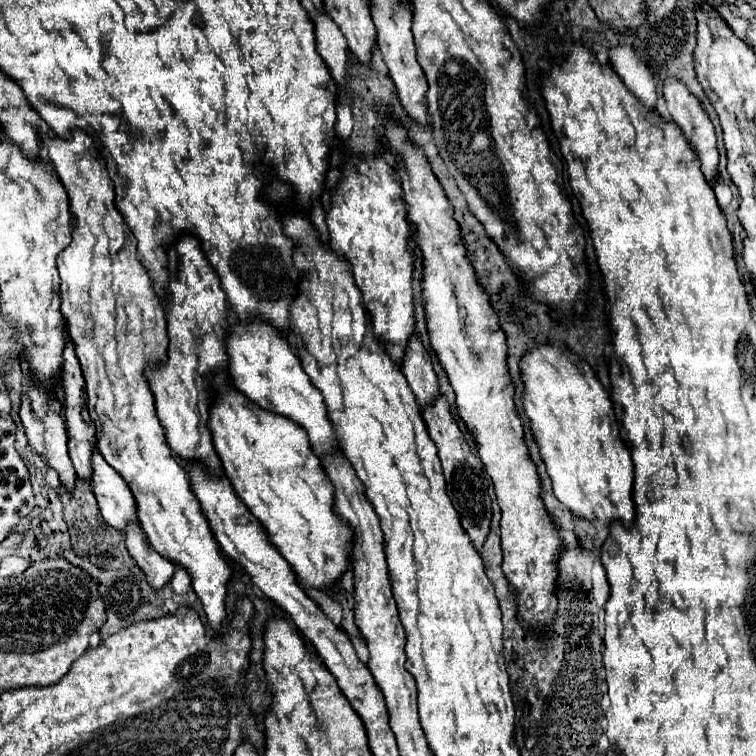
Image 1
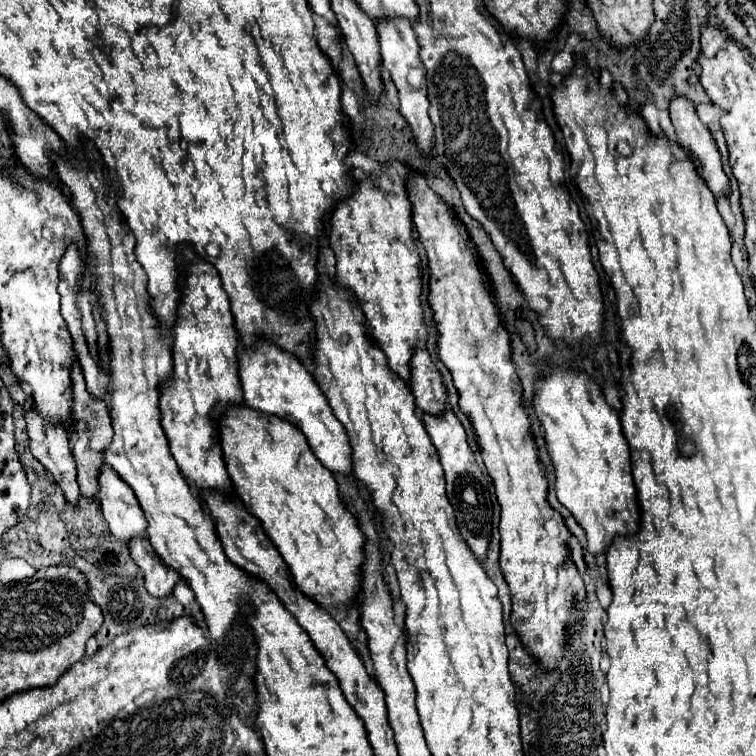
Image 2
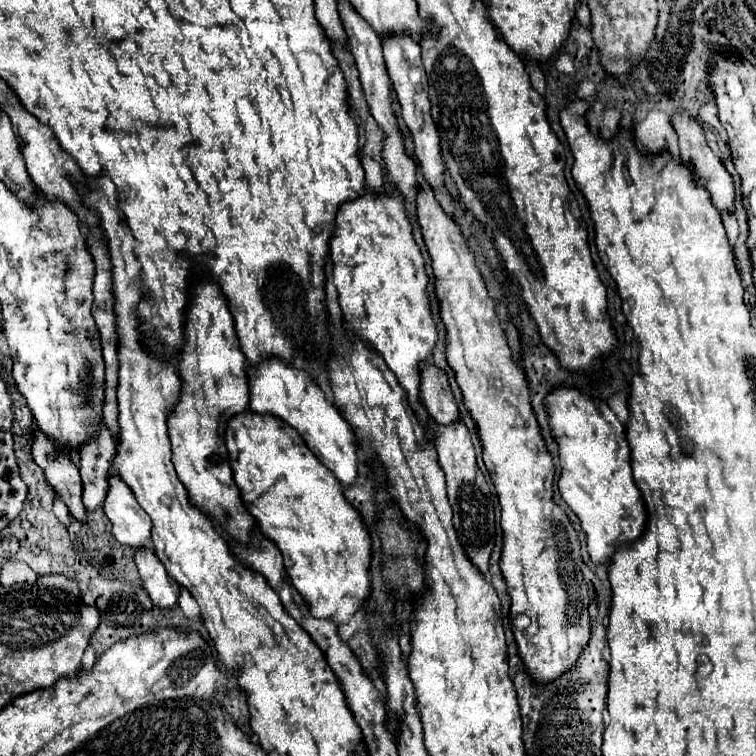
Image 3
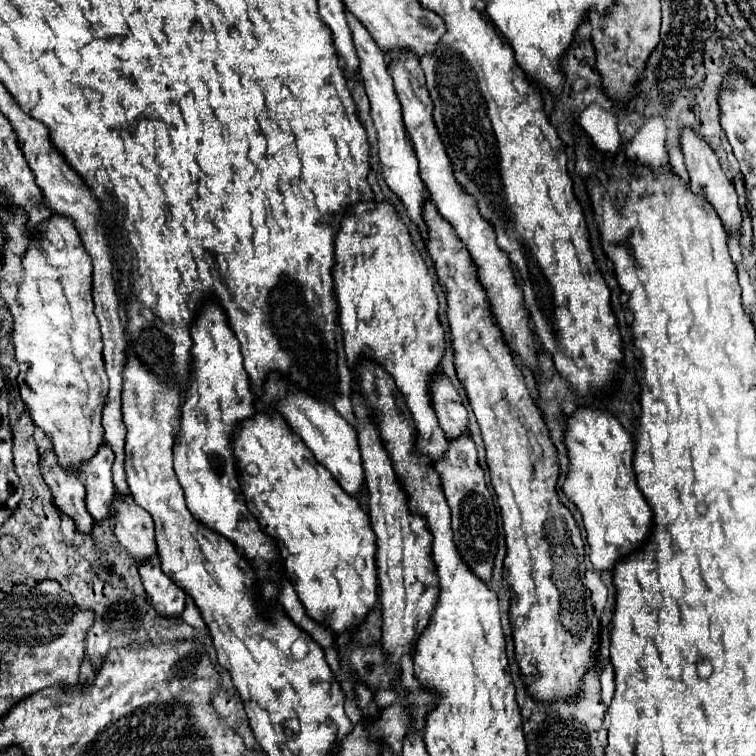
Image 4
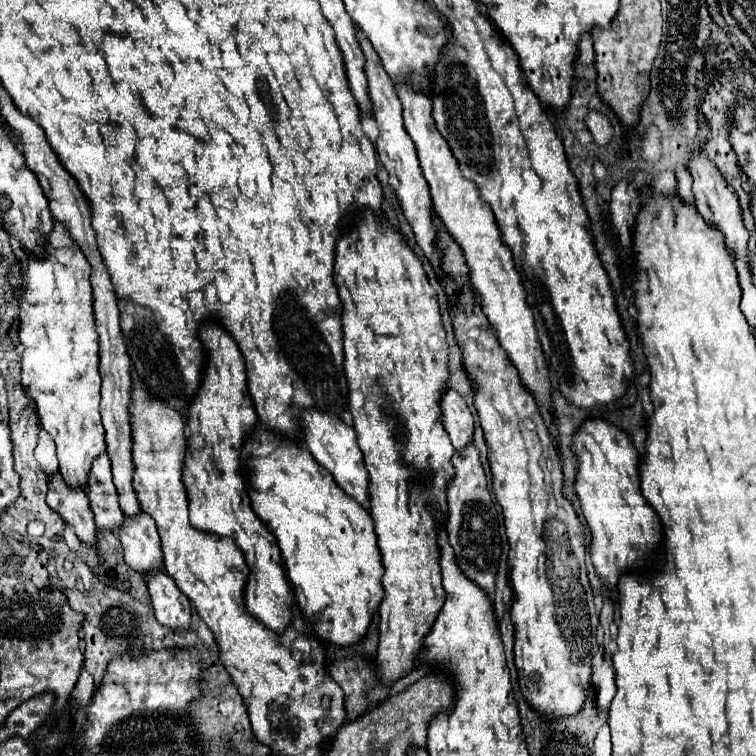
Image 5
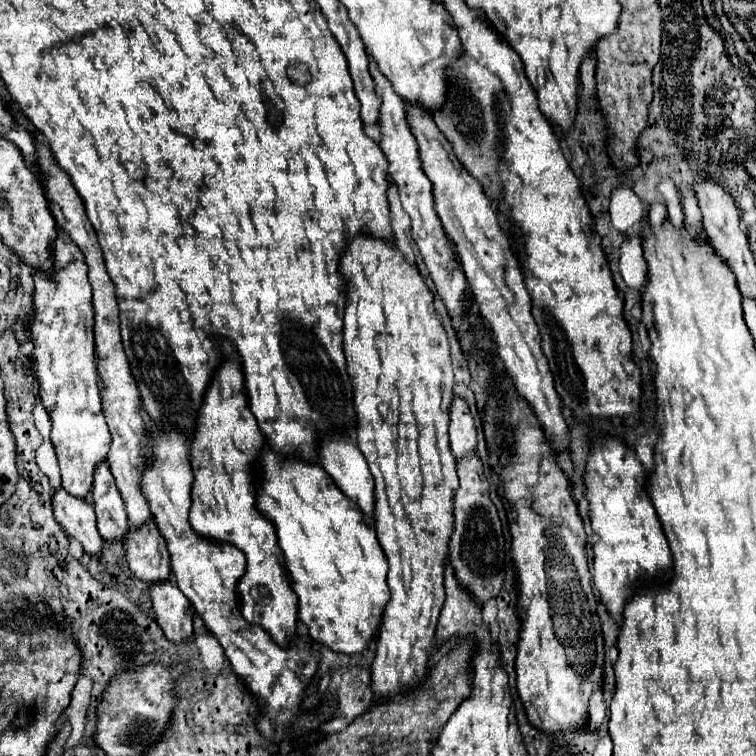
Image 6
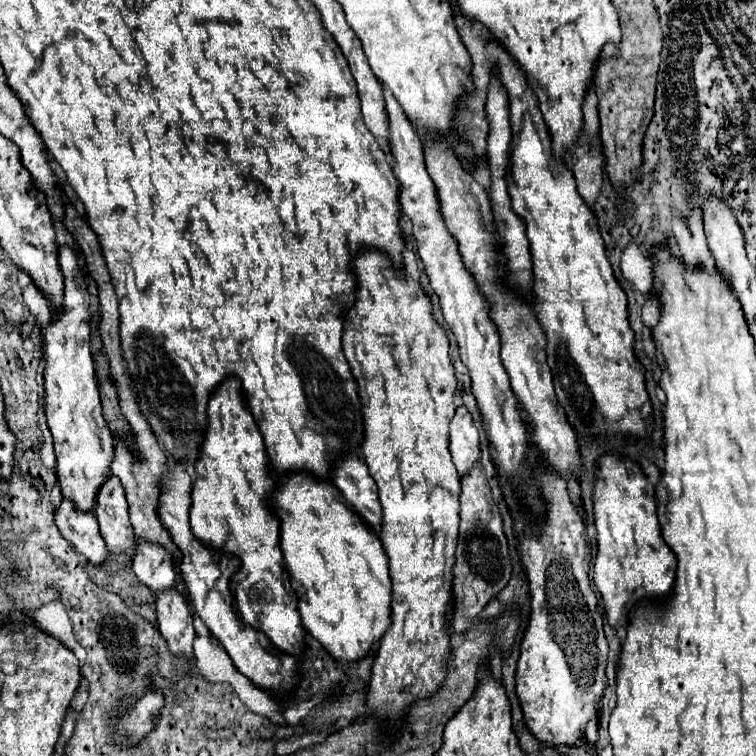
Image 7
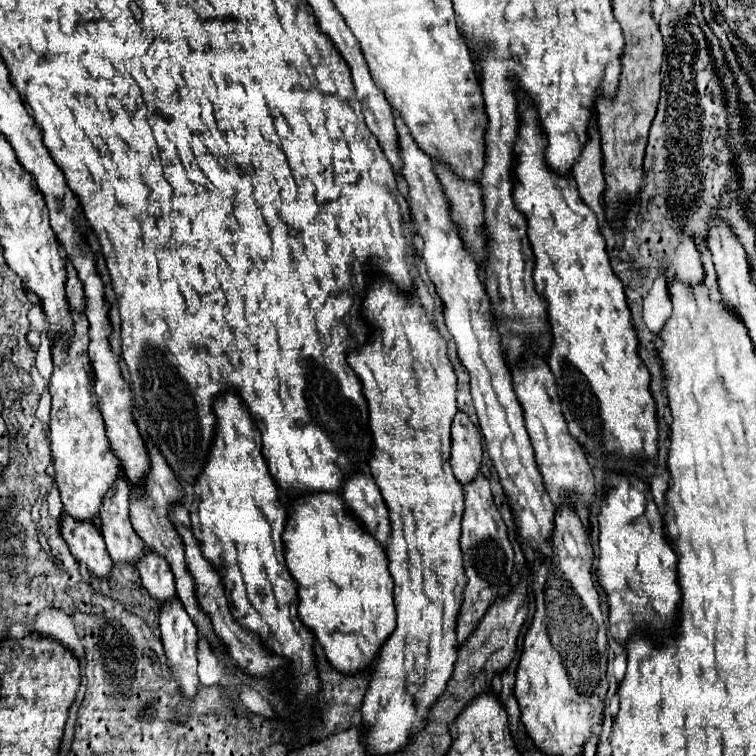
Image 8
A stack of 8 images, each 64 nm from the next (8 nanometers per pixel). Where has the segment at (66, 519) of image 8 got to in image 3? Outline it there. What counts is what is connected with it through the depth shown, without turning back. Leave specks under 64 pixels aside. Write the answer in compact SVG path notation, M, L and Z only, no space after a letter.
M34 430L32 458L44 470L46 480L54 486L54 490L60 492L70 514L76 520L84 522L86 508L82 504L82 480L76 464L70 460L70 454L64 452L64 448L56 448L56 444L52 444L52 440L44 436L44 432Z

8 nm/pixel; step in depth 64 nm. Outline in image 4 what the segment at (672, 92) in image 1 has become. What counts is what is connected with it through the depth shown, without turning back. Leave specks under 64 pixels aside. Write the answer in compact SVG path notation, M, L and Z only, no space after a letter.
M682 128L680 132L680 146L682 146L682 154L684 154L684 166L690 174L690 188L694 194L706 198L712 208L718 212L724 228L730 232L740 232L740 208L738 208L738 198L736 198L736 190L732 180L726 176L724 168L718 162L718 156L714 154L714 150L696 134L696 130L692 128Z

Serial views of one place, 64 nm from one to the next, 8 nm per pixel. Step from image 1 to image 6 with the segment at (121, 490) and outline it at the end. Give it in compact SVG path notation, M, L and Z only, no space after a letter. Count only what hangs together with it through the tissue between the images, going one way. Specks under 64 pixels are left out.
M152 520L142 524L140 528L130 528L128 536L124 536L122 542L126 548L128 568L134 576L148 584L170 578L170 558L166 542Z

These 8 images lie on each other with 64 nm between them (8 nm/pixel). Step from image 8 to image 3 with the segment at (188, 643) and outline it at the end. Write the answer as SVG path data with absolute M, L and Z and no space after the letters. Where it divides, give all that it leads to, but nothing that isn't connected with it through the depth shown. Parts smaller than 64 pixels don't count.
M144 548L144 552L134 552L138 572L144 582L144 590L158 608L174 608L178 604L180 586L168 576L164 564L156 558L154 550Z

